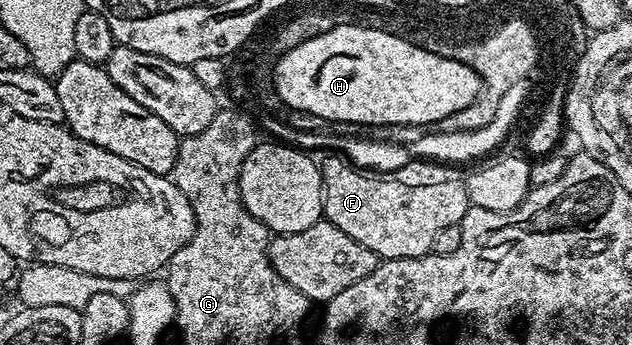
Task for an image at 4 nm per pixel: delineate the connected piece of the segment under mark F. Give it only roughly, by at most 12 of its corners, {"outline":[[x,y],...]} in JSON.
{"outline":[[321,161],[323,217],[381,259],[463,220],[464,174]]}

